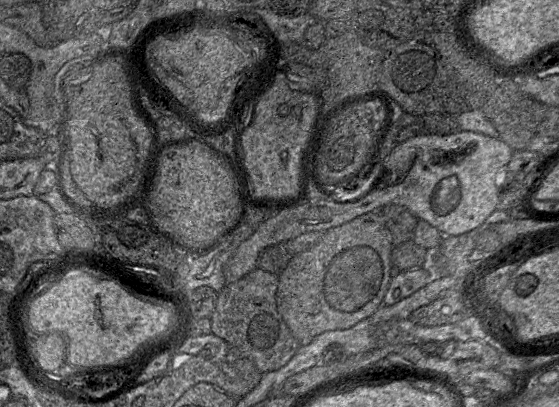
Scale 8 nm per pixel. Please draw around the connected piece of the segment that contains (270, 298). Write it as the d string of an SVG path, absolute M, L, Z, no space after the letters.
M256 268L237 282L227 284L218 293L216 306L210 316L212 334L237 348L261 373L282 368L300 347L277 310L278 276Z

